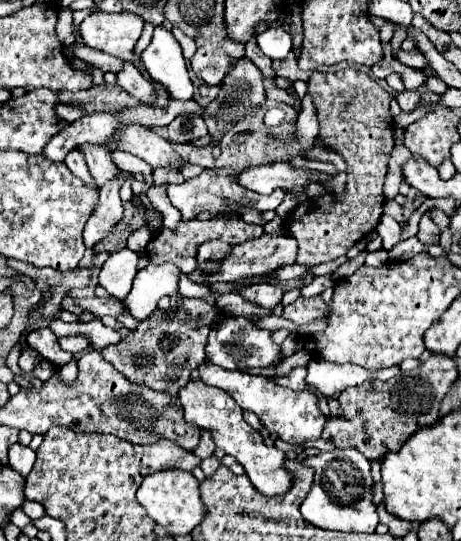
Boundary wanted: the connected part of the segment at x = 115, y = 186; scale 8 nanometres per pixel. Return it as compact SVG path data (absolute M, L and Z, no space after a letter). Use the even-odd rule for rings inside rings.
M125 172L119 174L117 180L105 184L99 190L99 204L91 218L85 224L83 232L83 244L85 248L93 248L97 242L101 242L123 218L123 202L119 198L119 188L125 182Z

